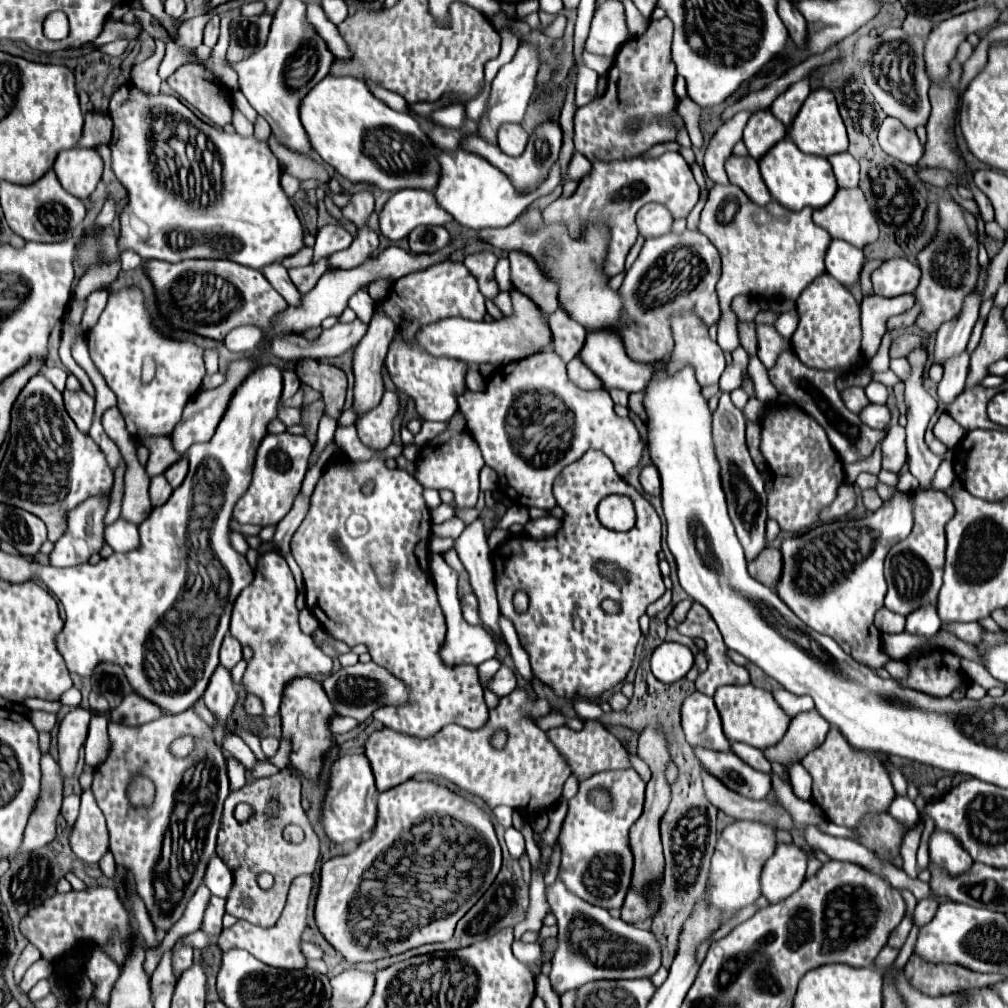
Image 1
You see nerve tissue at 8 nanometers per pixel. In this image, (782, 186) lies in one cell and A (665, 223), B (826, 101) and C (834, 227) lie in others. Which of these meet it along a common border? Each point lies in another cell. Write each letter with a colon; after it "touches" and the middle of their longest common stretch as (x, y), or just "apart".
A: apart
B: touches (804, 151)
C: touches (828, 202)

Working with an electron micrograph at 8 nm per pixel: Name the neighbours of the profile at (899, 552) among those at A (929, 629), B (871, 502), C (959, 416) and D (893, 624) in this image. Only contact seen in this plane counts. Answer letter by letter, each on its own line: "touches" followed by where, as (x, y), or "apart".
A: touches (920, 606)
B: apart
C: apart
D: touches (894, 612)

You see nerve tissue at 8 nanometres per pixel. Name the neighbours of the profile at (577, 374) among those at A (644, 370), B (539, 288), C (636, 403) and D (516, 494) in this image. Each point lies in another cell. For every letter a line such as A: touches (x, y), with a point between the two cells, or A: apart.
A: touches (591, 371)
B: apart
C: apart
D: touches (576, 384)

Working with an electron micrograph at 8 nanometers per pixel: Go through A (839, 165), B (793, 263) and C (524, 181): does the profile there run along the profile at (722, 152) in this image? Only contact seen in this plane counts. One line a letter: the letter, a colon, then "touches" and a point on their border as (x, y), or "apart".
A: apart
B: touches (720, 183)
C: apart

